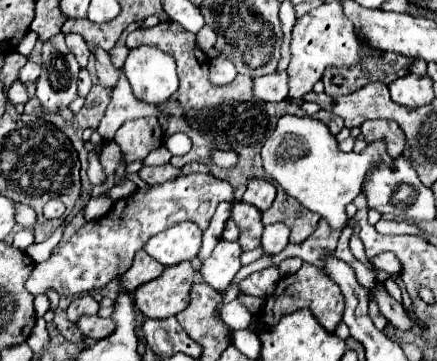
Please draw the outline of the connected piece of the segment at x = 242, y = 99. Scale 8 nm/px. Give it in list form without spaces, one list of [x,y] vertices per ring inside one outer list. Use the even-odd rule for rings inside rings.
[[[162,22],[154,28],[138,28],[126,40],[126,46],[142,46],[142,44],[160,48],[162,52],[170,54],[178,64],[180,88],[166,102],[162,102],[162,106],[158,106],[162,114],[158,122],[166,138],[176,132],[188,134],[188,138],[192,140],[192,150],[186,156],[172,156],[170,164],[182,168],[184,164],[200,162],[210,166],[212,174],[226,182],[230,182],[230,170],[250,170],[248,174],[242,176],[264,178],[266,172],[262,170],[262,158],[260,158],[262,142],[266,142],[266,134],[274,132],[274,126],[280,120],[280,116],[286,114],[304,116],[300,104],[292,104],[290,100],[284,100],[280,104],[256,100],[252,96],[252,78],[242,74],[238,74],[236,80],[228,86],[212,86],[208,82],[208,64],[210,64],[208,56],[196,46],[196,36],[184,30],[178,22]],[[212,150],[234,150],[238,154],[238,164],[232,168],[216,166],[210,158]]]

